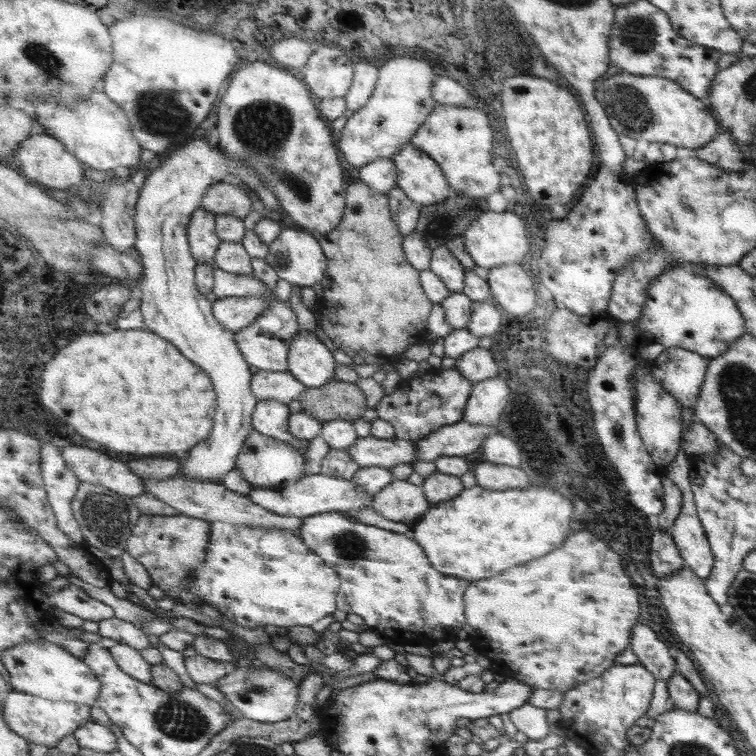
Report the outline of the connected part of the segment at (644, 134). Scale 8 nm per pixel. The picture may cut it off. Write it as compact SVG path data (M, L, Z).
M623 72L599 82L595 86L595 100L599 100L603 110L607 110L607 120L619 136L699 150L709 144L711 138L721 130L709 106L685 92L673 80L655 76L633 76Z

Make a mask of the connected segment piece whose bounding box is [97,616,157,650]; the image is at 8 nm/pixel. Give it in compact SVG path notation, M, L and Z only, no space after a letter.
M109 618L109 620L103 620L99 624L99 632L97 632L101 638L111 638L119 644L127 644L135 650L145 650L145 648L151 648L155 646L157 648L157 640L153 634L147 634L143 632L141 628L137 628L135 624L131 622L125 622L121 618Z

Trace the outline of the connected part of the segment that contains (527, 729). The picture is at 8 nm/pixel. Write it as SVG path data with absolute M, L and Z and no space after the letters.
M523 704L519 708L513 708L509 712L511 724L517 728L517 732L525 734L529 740L541 740L547 732L547 718L543 708L535 708L531 704Z

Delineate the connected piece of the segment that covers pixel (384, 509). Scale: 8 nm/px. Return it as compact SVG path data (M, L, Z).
M395 480L383 492L379 492L373 502L375 512L407 526L415 526L433 506L433 502L427 500L425 488L409 480Z

